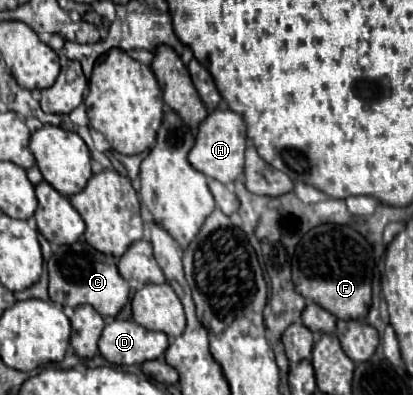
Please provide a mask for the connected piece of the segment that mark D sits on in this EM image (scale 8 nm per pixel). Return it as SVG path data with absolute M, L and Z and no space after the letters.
M115 319L105 325L99 339L101 355L115 365L133 365L157 359L165 353L169 341L161 331L149 331L135 321Z

